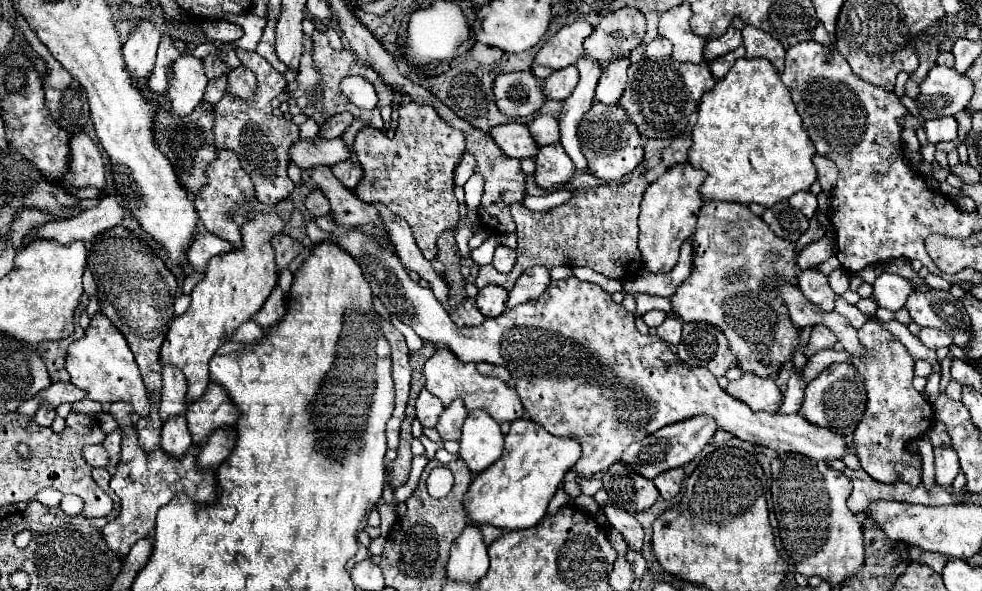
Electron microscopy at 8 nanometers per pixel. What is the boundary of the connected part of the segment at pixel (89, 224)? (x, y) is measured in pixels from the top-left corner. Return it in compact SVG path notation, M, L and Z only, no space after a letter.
M105 196L101 198L99 206L85 210L83 214L79 214L77 218L71 220L51 220L45 222L41 228L33 230L21 246L27 246L29 242L43 238L43 240L57 240L63 246L81 240L81 242L91 242L97 234L101 234L103 230L109 230L113 226L117 226L123 218L123 210L117 204L115 196Z

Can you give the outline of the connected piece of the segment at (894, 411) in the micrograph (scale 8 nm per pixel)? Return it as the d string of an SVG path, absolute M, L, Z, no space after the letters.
M867 320L863 324L863 328L859 330L859 340L867 348L867 354L865 354L865 358L851 358L851 362L857 366L857 370L865 378L865 388L867 388L867 396L869 396L865 414L863 414L857 430L853 432L861 468L877 482L891 484L891 482L901 480L901 482L909 482L911 486L917 486L921 482L921 462L917 458L913 458L913 454L907 450L907 442L925 434L935 424L935 414L933 414L933 406L911 384L915 360L907 352L907 348L893 334L889 334L877 320Z

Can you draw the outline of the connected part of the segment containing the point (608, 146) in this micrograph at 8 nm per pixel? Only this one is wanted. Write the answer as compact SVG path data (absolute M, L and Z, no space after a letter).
M593 102L591 110L585 114L581 126L579 126L579 138L581 138L581 150L587 158L589 172L603 180L619 180L633 172L637 164L643 160L643 146L641 136L629 116L619 106L605 106L599 102Z

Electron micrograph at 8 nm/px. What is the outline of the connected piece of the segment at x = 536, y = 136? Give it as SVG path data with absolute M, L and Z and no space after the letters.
M537 116L533 122L529 122L527 128L537 146L555 144L559 140L559 126L553 116Z

